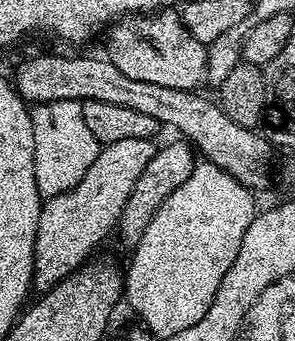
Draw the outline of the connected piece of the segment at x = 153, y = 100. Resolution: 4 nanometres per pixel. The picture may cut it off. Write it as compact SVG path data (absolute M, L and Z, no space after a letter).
M32 56L16 68L16 93L29 105L35 106L59 100L97 100L114 102L114 106L130 106L142 114L150 114L157 125L169 124L181 132L183 139L207 163L221 168L249 190L257 190L268 176L268 163L272 160L273 145L267 135L251 128L238 126L224 113L215 99L196 96L195 91L174 90L170 86L154 86L154 82L138 82L126 78L114 62L96 56Z

